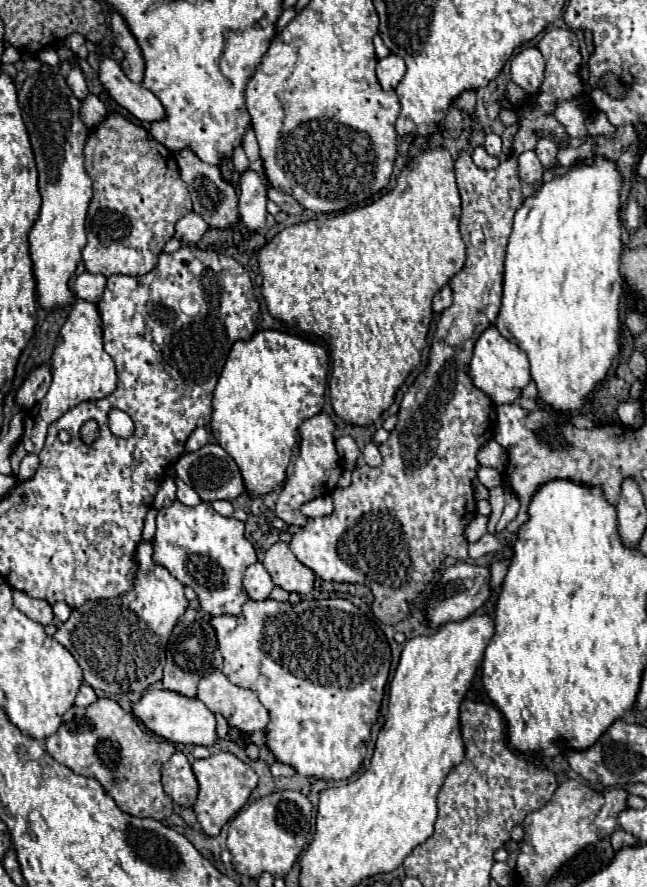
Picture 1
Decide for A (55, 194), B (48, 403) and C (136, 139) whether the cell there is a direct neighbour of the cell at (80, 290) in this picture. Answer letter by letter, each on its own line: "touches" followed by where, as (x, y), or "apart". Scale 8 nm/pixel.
A: touches (70, 287)
B: touches (85, 300)
C: touches (97, 273)

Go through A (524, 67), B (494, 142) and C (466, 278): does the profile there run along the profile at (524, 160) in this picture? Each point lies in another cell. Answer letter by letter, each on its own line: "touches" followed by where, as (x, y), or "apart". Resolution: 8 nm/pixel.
A: apart
B: apart
C: touches (517, 162)

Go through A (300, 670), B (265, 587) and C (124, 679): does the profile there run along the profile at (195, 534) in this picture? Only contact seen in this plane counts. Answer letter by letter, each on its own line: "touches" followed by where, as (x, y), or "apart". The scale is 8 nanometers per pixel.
A: touches (230, 614)
B: touches (242, 579)
C: touches (164, 566)

